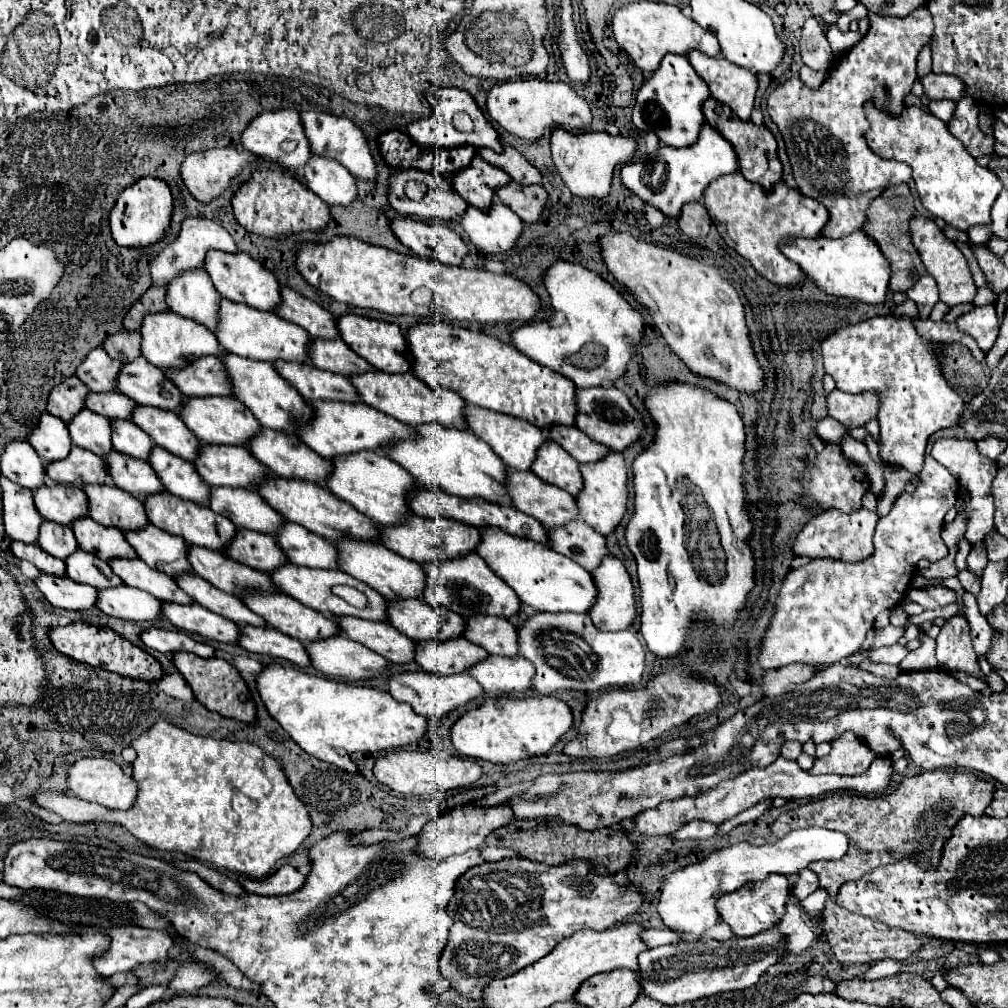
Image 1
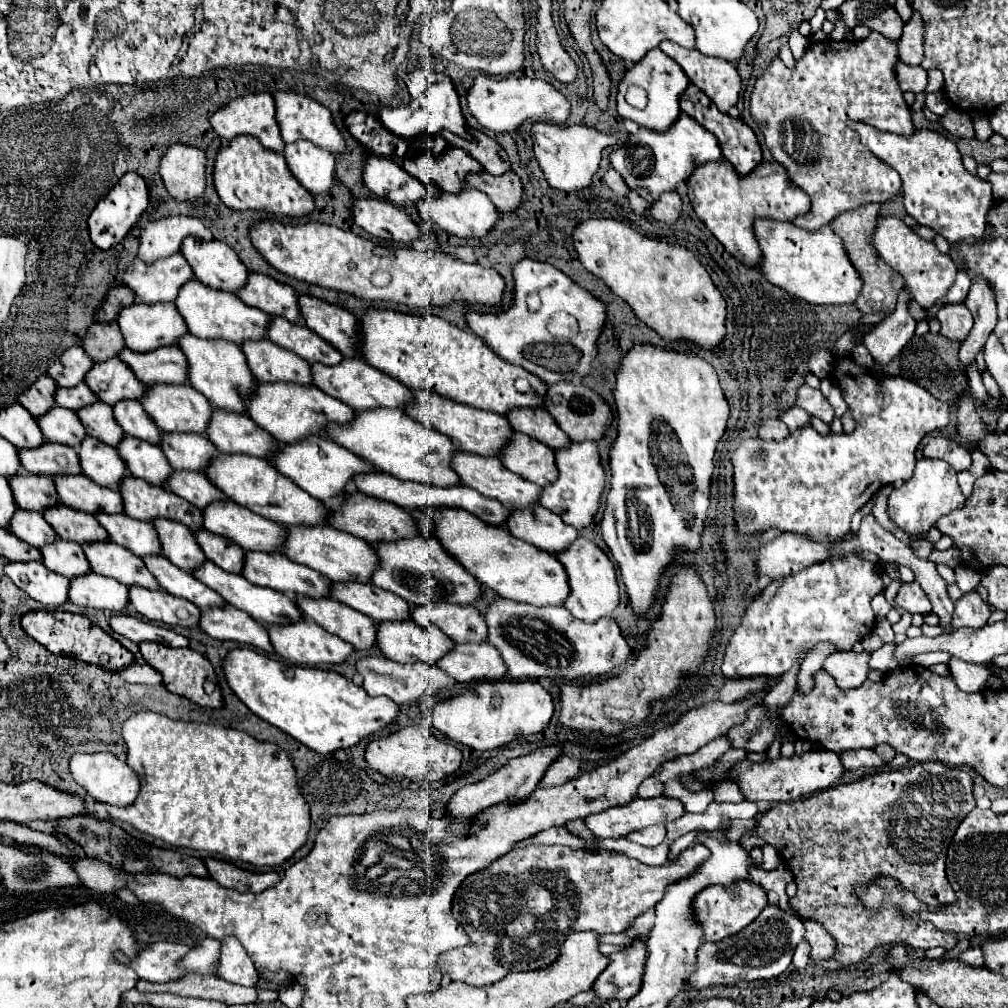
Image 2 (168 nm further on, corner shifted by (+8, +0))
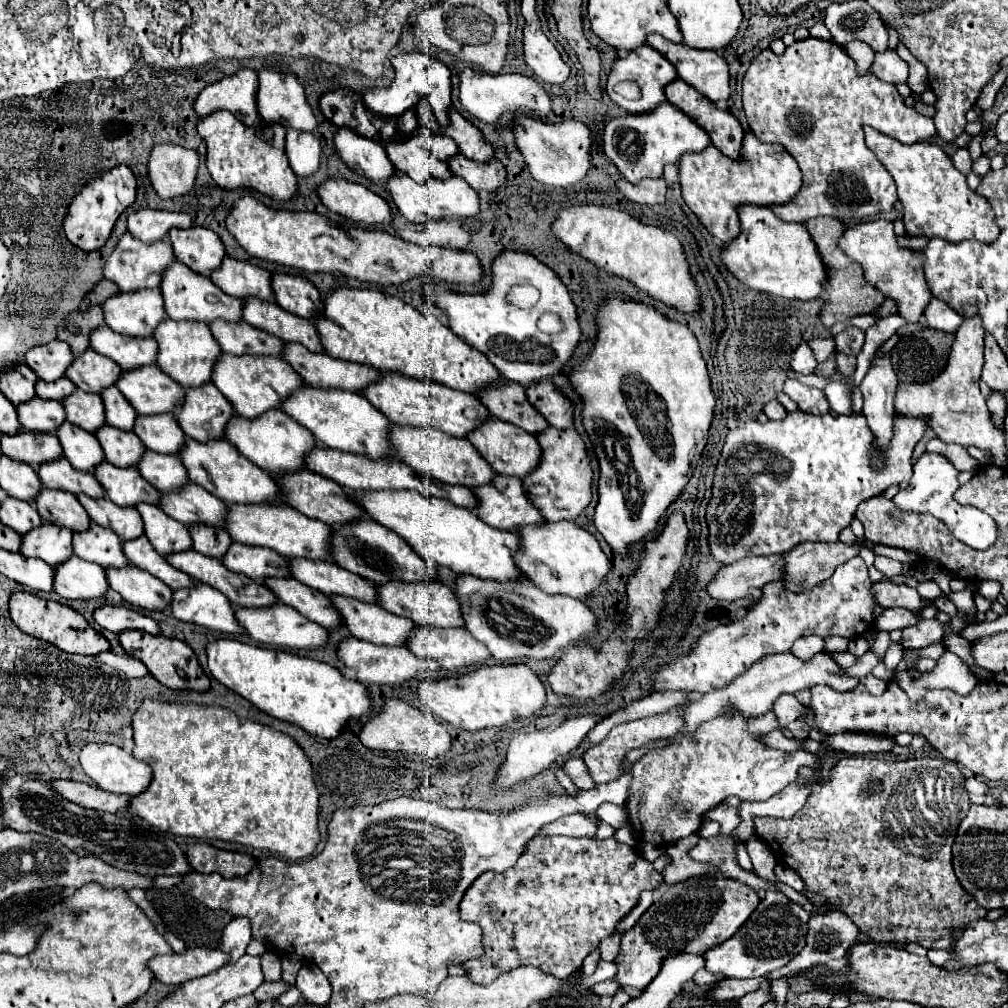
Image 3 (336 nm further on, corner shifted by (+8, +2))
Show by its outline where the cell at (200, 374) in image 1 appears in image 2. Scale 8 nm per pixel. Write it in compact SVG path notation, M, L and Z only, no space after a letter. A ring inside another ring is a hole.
M175 346L151 354L135 354L125 348L119 358L125 360L145 384L185 384L189 380L189 362L183 350Z

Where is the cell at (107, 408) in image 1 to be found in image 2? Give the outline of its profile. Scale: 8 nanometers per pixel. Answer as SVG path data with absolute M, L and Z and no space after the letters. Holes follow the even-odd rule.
M81 382L81 384L75 386L75 388L61 388L61 390L57 390L57 394L55 394L57 406L71 408L71 410L81 410L81 408L85 408L85 406L95 404L97 400L99 400L99 398L95 396L95 392L93 392L85 382Z

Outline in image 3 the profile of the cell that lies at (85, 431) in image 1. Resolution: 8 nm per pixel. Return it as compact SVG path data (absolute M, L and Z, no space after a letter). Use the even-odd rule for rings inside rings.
M33 398L29 402L21 402L15 406L19 424L23 430L33 430L33 432L55 432L59 424L65 420L63 404L57 400L43 400L43 398Z

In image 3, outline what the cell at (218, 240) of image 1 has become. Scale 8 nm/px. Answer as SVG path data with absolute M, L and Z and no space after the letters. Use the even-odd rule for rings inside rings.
M143 208L137 212L131 212L127 218L127 228L129 232L143 240L143 242L153 242L161 240L171 228L187 228L193 226L191 216L185 212L167 212L167 210L151 210Z

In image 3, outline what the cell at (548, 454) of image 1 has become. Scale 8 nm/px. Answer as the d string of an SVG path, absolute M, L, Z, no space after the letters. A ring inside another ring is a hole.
M489 418L479 428L467 434L467 440L477 448L479 456L497 472L497 474L511 474L511 476L525 476L539 464L539 444L533 434L523 432L515 424L503 422L499 418Z

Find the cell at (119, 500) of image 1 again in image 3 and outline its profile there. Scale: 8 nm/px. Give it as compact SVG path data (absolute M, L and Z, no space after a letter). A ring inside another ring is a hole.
M57 458L47 464L41 464L39 468L39 480L45 488L51 490L65 490L73 494L87 494L91 498L103 498L105 492L101 490L103 486L95 480L91 472L81 472L75 470L67 458Z

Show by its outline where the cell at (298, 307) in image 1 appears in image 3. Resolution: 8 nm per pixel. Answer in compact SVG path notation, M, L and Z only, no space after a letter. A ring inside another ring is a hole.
M225 256L221 266L213 270L209 278L223 292L235 298L257 296L259 300L271 300L273 296L267 270L243 260L235 260L231 256Z

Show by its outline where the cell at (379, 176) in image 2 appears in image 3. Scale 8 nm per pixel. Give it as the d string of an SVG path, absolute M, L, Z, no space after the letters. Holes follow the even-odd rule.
M337 128L333 134L335 150L339 158L357 174L373 180L383 182L389 180L389 176L395 172L391 160L387 158L387 152L383 144L365 138L351 128Z

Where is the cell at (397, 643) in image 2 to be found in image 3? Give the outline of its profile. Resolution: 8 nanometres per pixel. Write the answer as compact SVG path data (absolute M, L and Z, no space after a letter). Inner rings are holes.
M329 596L331 606L339 612L347 630L367 642L387 644L387 646L405 646L405 638L413 632L413 622L401 616L395 616L377 604L367 604L347 596Z

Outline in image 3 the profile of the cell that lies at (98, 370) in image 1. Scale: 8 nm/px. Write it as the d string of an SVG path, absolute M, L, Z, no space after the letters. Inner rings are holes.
M59 340L35 346L25 352L25 364L41 378L41 380L57 380L65 374L67 364L71 364L73 354L69 344L63 344Z

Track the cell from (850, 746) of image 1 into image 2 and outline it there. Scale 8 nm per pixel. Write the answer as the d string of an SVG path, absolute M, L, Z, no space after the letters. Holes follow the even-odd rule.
M811 750L811 752L805 752L801 756L799 754L795 754L791 758L781 756L775 762L753 764L745 758L729 772L729 778L735 778L739 782L745 800L765 804L765 802L791 802L791 800L803 798L807 794L825 790L825 788L833 786L835 782L839 782L843 772L845 772L845 768L843 768L843 762L841 762L837 752Z

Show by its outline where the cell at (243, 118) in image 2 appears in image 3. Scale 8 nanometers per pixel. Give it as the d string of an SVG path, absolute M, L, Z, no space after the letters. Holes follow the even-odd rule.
M249 68L237 70L233 76L225 76L215 84L207 84L203 92L195 98L193 108L199 116L207 116L215 112L215 108L223 108L233 112L243 124L257 126L259 114L255 108L255 92L257 92L257 72Z

